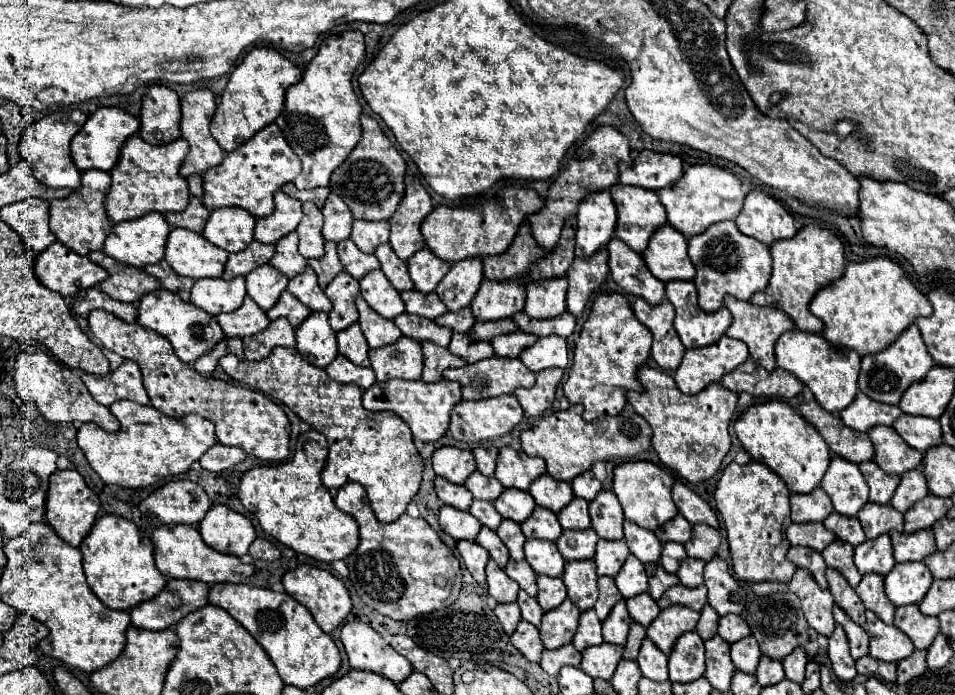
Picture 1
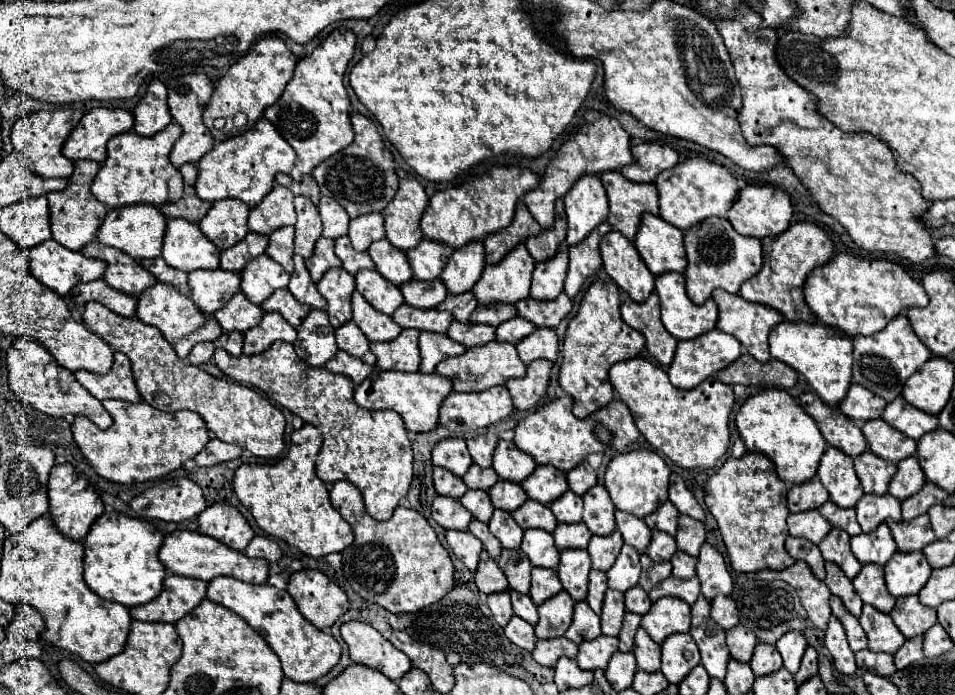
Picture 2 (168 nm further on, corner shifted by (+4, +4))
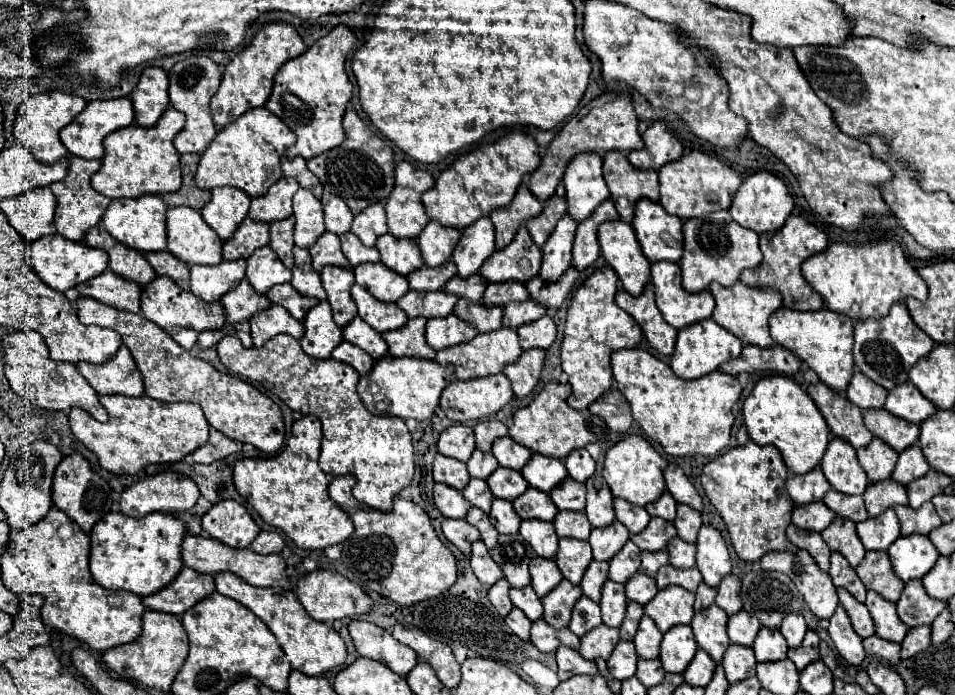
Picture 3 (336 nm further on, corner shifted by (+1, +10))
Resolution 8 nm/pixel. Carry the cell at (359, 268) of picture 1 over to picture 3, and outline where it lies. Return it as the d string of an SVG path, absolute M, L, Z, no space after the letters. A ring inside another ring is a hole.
M346 232L340 236L342 240L342 252L344 256L350 260L352 266L358 266L362 262L380 262L380 254L376 248L368 248L364 246L356 234Z

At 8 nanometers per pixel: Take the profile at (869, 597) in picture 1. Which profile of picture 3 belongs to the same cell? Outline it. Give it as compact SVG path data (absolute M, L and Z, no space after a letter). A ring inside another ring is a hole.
M868 552L856 568L856 574L868 590L874 590L890 602L898 602L904 582L898 580L892 572L892 564L886 552Z

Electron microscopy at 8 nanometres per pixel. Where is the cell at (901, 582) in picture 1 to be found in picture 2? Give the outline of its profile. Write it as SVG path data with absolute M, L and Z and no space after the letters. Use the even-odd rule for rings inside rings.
M895 552L891 560L885 564L885 582L889 592L899 596L911 596L919 594L919 590L925 586L925 582L931 576L931 566L923 552Z

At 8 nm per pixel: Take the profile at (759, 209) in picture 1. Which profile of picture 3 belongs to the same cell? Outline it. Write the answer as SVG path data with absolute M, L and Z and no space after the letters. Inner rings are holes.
M756 172L752 176L748 176L740 190L736 192L734 200L732 200L732 206L730 206L730 214L732 218L742 226L742 228L750 228L758 234L764 234L764 232L774 232L774 230L780 230L786 222L786 218L790 216L794 208L794 200L786 188L786 184L776 178L772 172Z

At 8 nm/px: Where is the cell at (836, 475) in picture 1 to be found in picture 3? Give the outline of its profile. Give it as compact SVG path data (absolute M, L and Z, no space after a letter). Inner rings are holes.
M832 438L828 442L820 466L830 486L842 494L862 494L868 486L866 474L856 460L856 450L842 438Z

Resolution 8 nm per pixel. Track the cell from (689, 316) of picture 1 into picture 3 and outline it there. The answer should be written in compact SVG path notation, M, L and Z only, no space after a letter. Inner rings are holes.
M654 262L652 282L656 292L656 304L664 320L682 330L696 322L702 322L714 312L714 298L708 290L700 294L690 294L682 288L680 266L674 262Z

